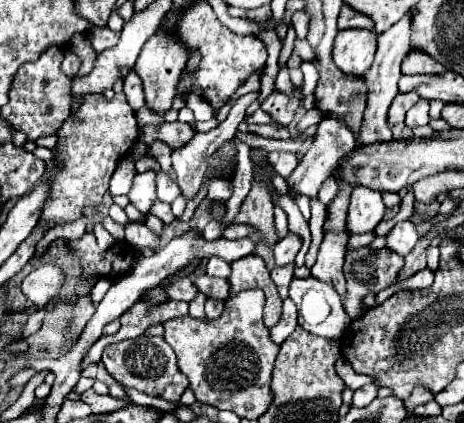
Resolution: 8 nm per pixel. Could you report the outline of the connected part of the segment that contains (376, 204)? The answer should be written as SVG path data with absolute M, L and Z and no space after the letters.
M357 186L351 192L351 204L347 214L347 228L351 234L363 234L371 232L385 214L385 202L381 198L381 192Z

